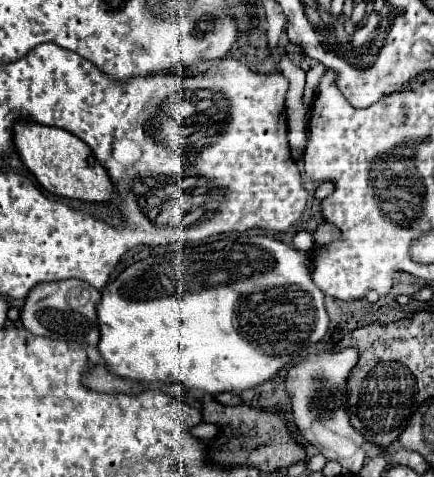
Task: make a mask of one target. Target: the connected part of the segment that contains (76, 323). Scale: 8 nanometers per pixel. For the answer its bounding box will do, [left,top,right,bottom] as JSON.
[21,279,101,345]

